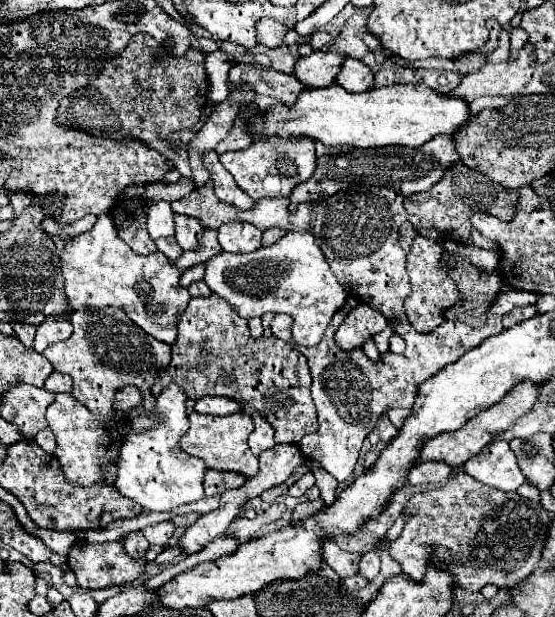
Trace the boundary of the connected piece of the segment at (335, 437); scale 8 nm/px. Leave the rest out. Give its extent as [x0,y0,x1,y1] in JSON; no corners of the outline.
[271,291,537,481]

